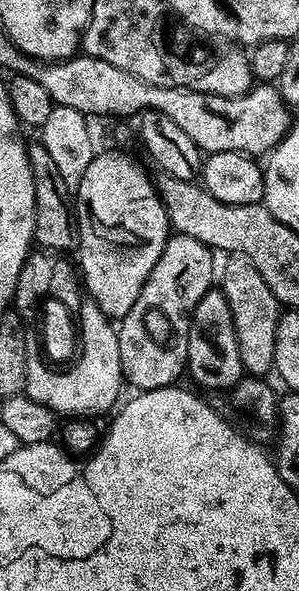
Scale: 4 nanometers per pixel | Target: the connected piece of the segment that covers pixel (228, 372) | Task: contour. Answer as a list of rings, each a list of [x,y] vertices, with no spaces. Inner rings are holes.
[[[223,289],[208,290],[194,308],[188,333],[186,374],[208,390],[220,390],[216,392],[231,390],[245,377],[242,356],[238,352],[238,336],[234,332],[234,316],[230,314],[230,304],[226,302]]]

